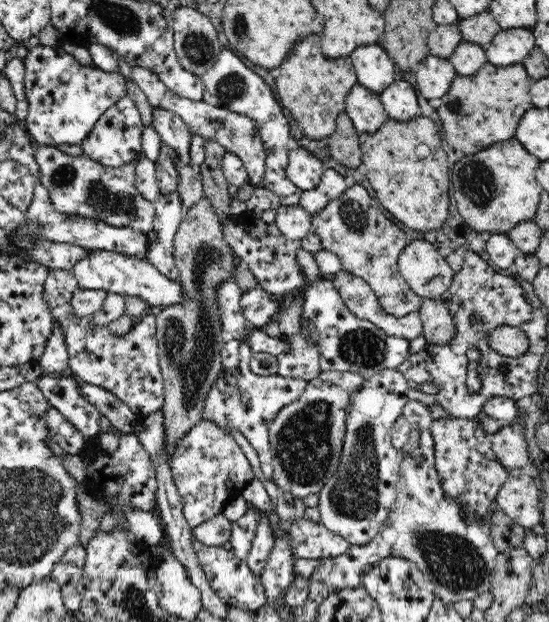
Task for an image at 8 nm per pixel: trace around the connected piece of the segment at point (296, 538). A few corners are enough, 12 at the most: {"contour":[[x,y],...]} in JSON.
{"contour":[[300,517],[288,529],[293,555],[324,559],[351,545],[320,522]]}

